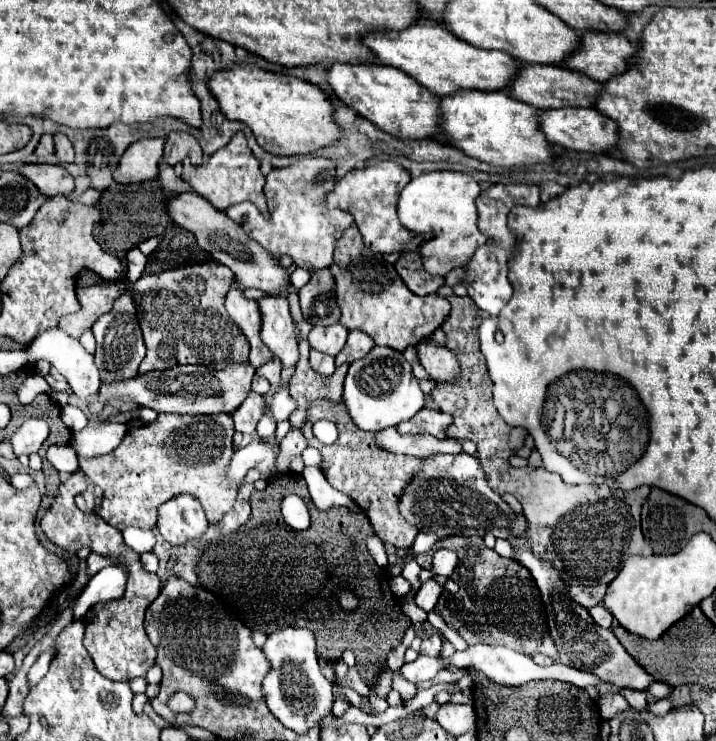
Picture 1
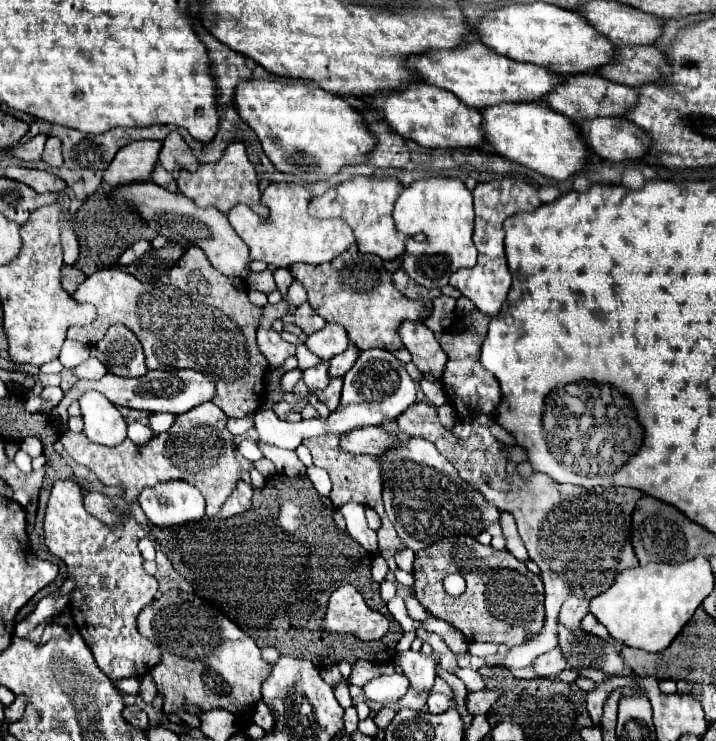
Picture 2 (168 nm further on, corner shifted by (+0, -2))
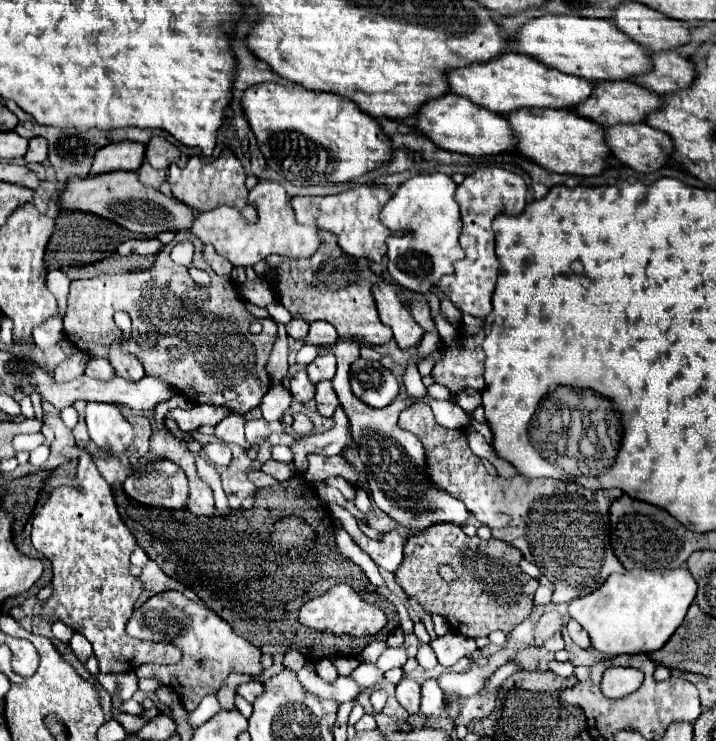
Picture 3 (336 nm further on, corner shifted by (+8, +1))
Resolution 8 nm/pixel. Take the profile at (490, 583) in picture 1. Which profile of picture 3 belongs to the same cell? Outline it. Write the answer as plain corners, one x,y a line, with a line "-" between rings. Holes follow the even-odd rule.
440,523
440,525
432,525
432,529
426,529
422,533
414,533
408,537
404,545
404,561
400,569
396,571
396,581
404,589
406,597
414,597
426,613
438,613
448,621
452,631
462,633
464,637
470,637
470,639
478,639
478,637
490,635
492,631
510,633
518,623
522,623
530,615
538,581
520,569
518,565
520,559
522,559
522,553
504,541
498,541
498,539
482,541
480,537
468,537
458,525
-
442,565
450,565
458,577
454,581
442,579
438,573

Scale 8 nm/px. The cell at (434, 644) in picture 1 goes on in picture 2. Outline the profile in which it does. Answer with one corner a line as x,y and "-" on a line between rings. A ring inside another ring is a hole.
402,652
398,654
398,664
404,670
404,676
410,682
410,688
414,692
428,692
434,686
434,678
436,678
436,662
438,662
438,654
432,656
424,656
422,652

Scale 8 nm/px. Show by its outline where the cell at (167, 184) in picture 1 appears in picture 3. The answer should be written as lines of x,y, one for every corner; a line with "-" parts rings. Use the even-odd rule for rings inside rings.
144,161
144,165
142,165
140,171
138,171
138,177
140,177
140,181
142,181
144,185
154,187
154,189
160,189
160,185
166,181
166,169
154,169
152,165
148,165
148,163

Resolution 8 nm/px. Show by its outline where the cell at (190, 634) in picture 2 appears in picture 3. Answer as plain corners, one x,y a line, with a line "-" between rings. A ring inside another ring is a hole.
164,591
150,597
132,613
130,621
126,623
126,633
156,643
172,643
182,649
182,659
176,665
140,665
136,669
136,677
156,679
162,685
172,687
186,711
194,711
206,695
216,695
230,671
252,677
262,675
260,649
236,635
234,629
214,611
190,601
180,591

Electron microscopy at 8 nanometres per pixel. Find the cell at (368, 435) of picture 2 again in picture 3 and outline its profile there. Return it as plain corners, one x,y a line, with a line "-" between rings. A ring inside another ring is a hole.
336,409
334,413
334,427
330,431
318,433
318,435
306,435
300,439
300,443
292,445
294,451
294,465
300,475
306,473
308,453
318,453
318,455
340,455
352,445
352,433
350,433
350,421
344,413
344,409

